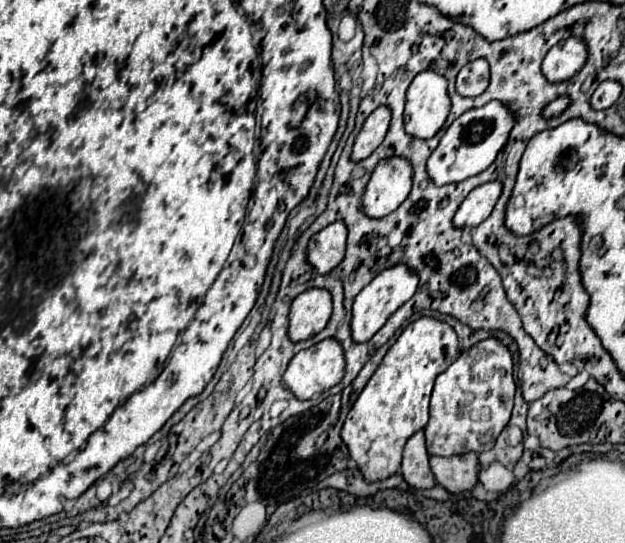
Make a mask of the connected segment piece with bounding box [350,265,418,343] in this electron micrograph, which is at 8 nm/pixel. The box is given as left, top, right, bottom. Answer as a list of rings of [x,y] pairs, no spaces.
[[[396,265],[390,267],[382,273],[378,273],[370,285],[366,285],[358,297],[354,299],[354,307],[352,307],[352,339],[356,343],[364,343],[370,341],[374,337],[374,333],[388,321],[388,317],[400,307],[404,305],[408,299],[412,299],[412,295],[416,293],[418,287],[418,277],[414,271],[410,271],[406,265]]]

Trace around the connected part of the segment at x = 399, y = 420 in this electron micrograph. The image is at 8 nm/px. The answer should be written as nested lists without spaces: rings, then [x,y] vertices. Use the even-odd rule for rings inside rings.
[[[420,317],[420,319],[412,321],[400,333],[400,337],[394,341],[394,345],[386,351],[382,363],[378,365],[378,369],[374,371],[374,375],[362,389],[360,397],[348,411],[344,427],[342,427],[342,439],[348,445],[350,457],[358,463],[358,467],[368,483],[380,481],[380,479],[386,479],[386,477],[398,473],[400,463],[402,463],[402,449],[404,449],[406,441],[416,431],[424,429],[428,423],[428,403],[430,403],[434,379],[440,373],[444,373],[458,359],[458,353],[460,353],[460,349],[458,349],[456,331],[448,323],[438,321],[434,317]]]

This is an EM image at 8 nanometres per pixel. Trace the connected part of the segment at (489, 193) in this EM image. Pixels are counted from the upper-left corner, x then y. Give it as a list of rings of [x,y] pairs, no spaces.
[[[484,183],[480,187],[476,187],[474,191],[470,191],[470,195],[462,201],[462,205],[458,207],[452,223],[458,229],[472,229],[476,225],[480,225],[490,211],[494,209],[494,203],[498,201],[502,191],[500,183]]]

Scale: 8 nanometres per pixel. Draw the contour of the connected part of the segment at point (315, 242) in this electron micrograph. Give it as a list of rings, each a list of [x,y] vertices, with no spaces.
[[[336,221],[322,231],[314,233],[308,241],[308,263],[318,273],[330,273],[344,259],[346,251],[346,225]]]

